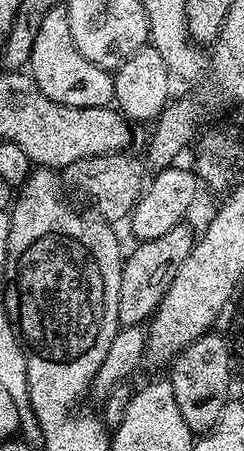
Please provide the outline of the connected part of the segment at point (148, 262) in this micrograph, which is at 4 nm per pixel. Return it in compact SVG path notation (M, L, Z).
M182 222L159 238L140 241L133 253L124 257L121 266L121 289L119 290L119 325L135 328L144 325L159 306L163 294L169 289L174 274L183 266L187 254L191 254L195 232Z

